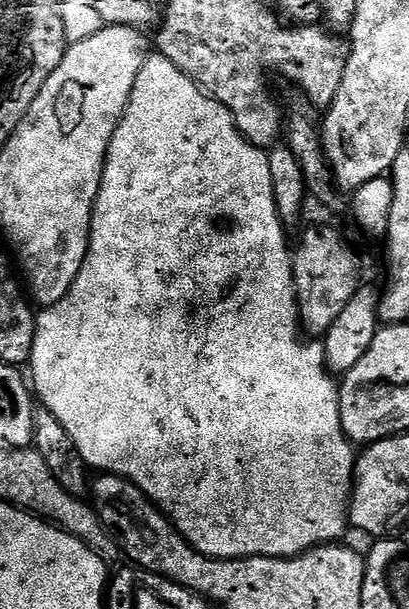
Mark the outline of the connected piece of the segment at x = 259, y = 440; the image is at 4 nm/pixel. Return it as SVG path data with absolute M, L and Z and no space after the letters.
M154 53L154 54L151 54L151 55L150 55L150 56L149 56L149 58L147 58L147 60L146 60L146 63L145 63L145 64L144 64L144 65L143 65L143 67L142 67L142 68L141 68L141 69L140 69L140 73L139 73L139 74L138 74L138 76L137 76L137 77L136 77L136 85L135 85L135 86L134 86L134 88L133 88L133 89L132 89L132 97L131 97L131 98L130 98L130 100L129 100L129 101L128 101L128 105L127 105L127 106L126 106L126 111L125 111L125 113L123 113L123 115L122 115L122 120L124 120L124 121L128 121L128 127L126 127L126 129L124 129L124 131L122 131L122 133L115 133L115 134L114 134L114 136L113 136L113 137L112 137L112 141L111 141L111 142L110 142L110 148L109 148L109 149L108 149L108 153L107 153L107 154L106 154L106 164L105 164L105 165L104 165L104 173L103 173L103 174L102 174L102 184L101 184L101 185L100 185L100 189L99 189L99 190L98 190L98 196L97 196L97 197L96 197L96 201L95 201L95 202L94 202L94 216L93 216L93 217L92 217L92 221L91 221L91 222L90 222L90 248L89 248L89 249L88 249L88 253L87 253L87 254L86 254L86 260L85 260L85 261L84 261L84 265L83 265L83 266L82 266L82 268L81 268L81 269L80 269L80 273L79 273L79 274L78 274L78 276L77 276L77 277L76 277L76 281L75 281L75 282L74 282L74 284L73 284L73 285L72 285L72 289L71 289L71 290L70 290L70 291L69 291L69 293L67 293L67 294L66 294L66 296L65 296L65 297L63 297L63 299L61 299L61 300L60 300L60 302L58 302L58 303L57 303L57 304L56 304L56 306L55 306L55 307L48 307L48 308L45 308L45 310L43 310L43 311L42 311L42 312L41 312L41 314L42 314L42 315L41 315L41 314L39 314L39 315L38 315L38 316L37 316L37 319L36 319L36 326L35 326L35 328L34 328L34 344L33 344L33 345L32 345L32 353L31 353L31 354L30 354L30 361L29 361L29 364L28 364L28 371L29 371L29 370L30 370L30 371L31 371L31 372L30 372L30 371L29 371L29 374L30 374L30 375L31 375L31 376L32 376L32 387L33 387L33 390L34 390L34 391L35 391L35 392L36 392L36 395L37 395L37 398L38 398L38 399L39 399L39 400L40 400L40 403L41 403L41 406L44 406L44 407L46 407L46 408L47 408L47 409L48 409L48 410L50 410L50 412L51 412L51 413L52 413L52 417L56 417L56 421L60 421L60 425L64 425L64 429L65 429L65 430L66 430L66 435L67 435L67 436L68 436L68 438L70 438L70 439L71 439L71 440L72 440L72 441L73 441L73 442L74 442L74 448L76 448L76 449L77 449L77 451L78 451L78 452L79 452L79 453L80 453L80 457L81 457L81 458L82 458L82 460L83 460L83 461L84 461L84 462L86 462L86 466L87 466L87 468L90 468L90 469L93 469L93 470L94 470L94 467L95 467L95 469L96 469L96 470L95 470L95 472L98 472L98 473L105 473L105 474L107 474L107 475L118 475L118 476L119 476L119 477L121 477L121 478L122 478L122 479L127 479L127 480L128 480L128 481L129 481L129 482L130 482L130 483L131 483L131 484L132 484L132 485L136 485L136 486L137 486L137 487L139 487L139 489L141 489L141 491L142 491L142 492L143 492L143 493L145 493L145 494L146 494L146 497L147 497L147 499L149 499L149 500L150 500L150 502L151 502L151 503L153 503L153 504L154 504L154 506L155 506L155 507L157 507L157 508L158 508L158 510L159 510L159 511L161 511L161 512L162 512L162 514L163 514L163 515L165 515L165 516L166 516L166 518L167 518L167 519L169 519L169 520L170 520L170 522L171 522L171 523L173 523L173 524L174 524L174 527L175 527L175 528L176 528L176 530L177 530L177 531L178 531L178 532L179 532L179 533L181 533L181 534L182 534L182 535L183 535L183 537L185 537L185 539L186 539L186 542L187 542L187 543L189 543L189 544L190 544L190 546L191 546L191 547L194 547L194 548L196 548L196 549L197 549L197 550L198 550L198 551L199 551L199 552L200 552L200 553L201 553L201 554L202 554L202 555L207 555L207 556L208 556L208 557L209 557L209 559L251 559L251 558L252 558L252 557L272 557L272 558L273 558L273 559L291 559L291 557L292 557L292 556L293 556L293 555L303 555L303 553L305 553L305 551L311 551L311 550L312 550L312 549L313 549L313 547L320 547L320 546L323 546L323 545L325 545L325 544L328 544L328 543L336 543L336 542L339 542L339 540L341 540L341 539L342 539L342 538L343 538L343 537L342 537L342 536L341 536L341 535L342 535L342 534L344 534L344 533L345 533L345 531L348 531L348 516L349 516L349 514L350 514L350 493L351 493L351 491L353 491L353 489L354 489L354 464L355 464L355 462L356 462L356 451L353 451L353 449L352 449L352 448L350 448L350 443L349 443L349 441L348 441L348 440L346 440L346 431L345 431L345 429L344 429L344 428L342 428L342 424L344 424L344 418L343 418L343 416L342 416L342 410L341 410L341 409L340 409L340 405L339 405L339 404L338 404L338 392L339 392L339 390L340 390L340 387L339 387L339 384L337 384L337 385L336 385L336 384L334 384L334 383L333 383L333 381L334 381L334 382L335 382L335 380L334 380L334 379L333 379L333 378L332 378L332 375L331 375L331 372L329 372L329 371L327 371L327 370L326 370L326 352L325 352L325 350L322 350L322 349L318 349L318 351L306 351L306 347L305 347L305 345L304 345L304 344L302 344L302 343L298 343L298 335L299 335L299 336L300 336L300 320L299 320L299 318L298 318L298 298L297 298L297 297L295 297L295 296L294 296L294 269L293 269L293 266L292 266L292 251L291 251L291 248L290 248L290 247L289 247L289 246L288 246L288 247L287 247L287 248L286 248L286 235L287 235L287 232L286 232L286 231L285 231L285 230L284 230L284 228L283 228L283 225L282 225L282 222L281 222L281 221L280 221L280 217L279 217L279 216L278 216L278 214L277 214L277 213L276 213L276 201L275 201L275 200L274 200L274 198L273 198L273 197L272 197L272 172L271 172L271 171L269 171L269 169L268 169L268 154L267 154L267 152L266 152L266 151L265 151L265 150L263 150L263 148L261 148L261 147L254 147L254 146L253 146L253 144L251 144L251 143L250 143L250 142L249 142L249 141L247 141L247 140L246 140L246 138L244 138L244 136L242 136L242 135L241 135L241 133L240 133L240 132L239 132L239 131L238 131L238 126L236 126L236 124L235 124L235 123L234 123L234 118L233 118L233 117L232 117L232 115L231 115L231 113L230 113L230 111L229 111L229 110L227 110L227 108L226 108L226 107L225 107L225 106L223 106L223 104L222 104L222 103L220 103L220 102L218 102L218 101L216 101L216 100L215 100L215 99L214 99L214 98L212 98L212 97L211 97L211 95L207 95L207 94L206 94L206 92L205 92L205 91L203 91L203 90L202 90L202 88L201 88L201 87L199 87L199 86L198 86L198 84L197 84L197 82L195 82L195 80L194 80L194 79L193 79L193 78L191 78L191 76L190 76L190 75L189 75L189 74L186 74L186 73L185 73L185 72L183 72L183 71L181 71L181 70L180 70L180 68L178 68L178 67L177 67L177 65L175 65L175 64L173 64L173 63L172 63L172 61L170 61L170 60L168 60L168 59L166 59L166 57L165 57L165 56L163 56L163 55L162 55L162 54L159 54L159 53Z

